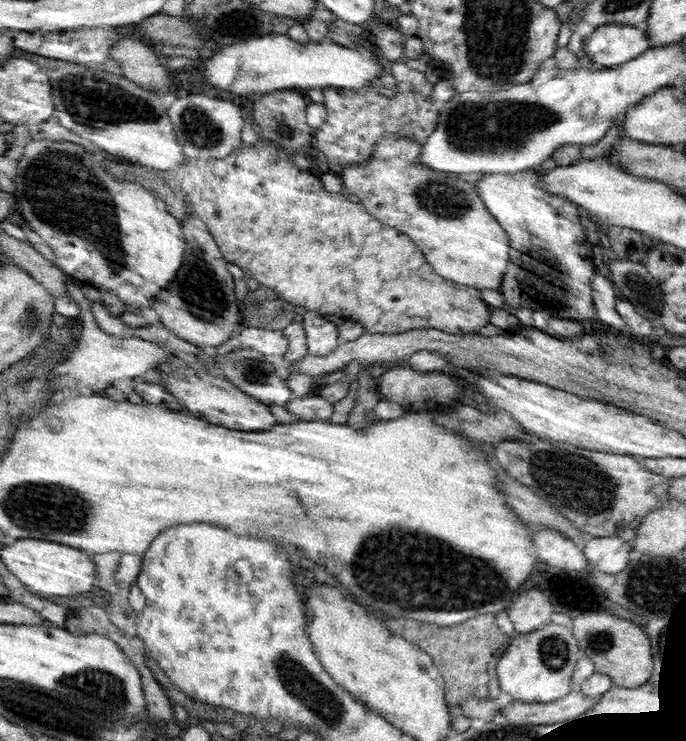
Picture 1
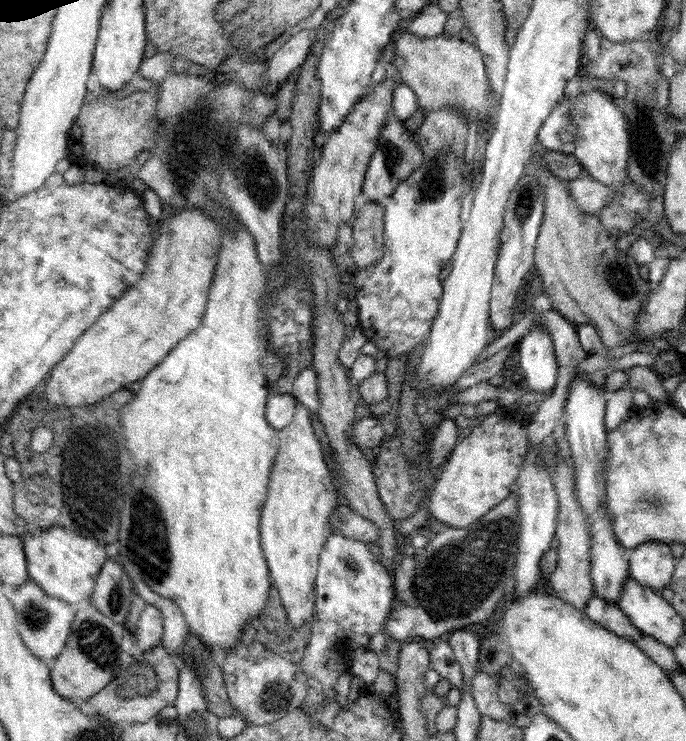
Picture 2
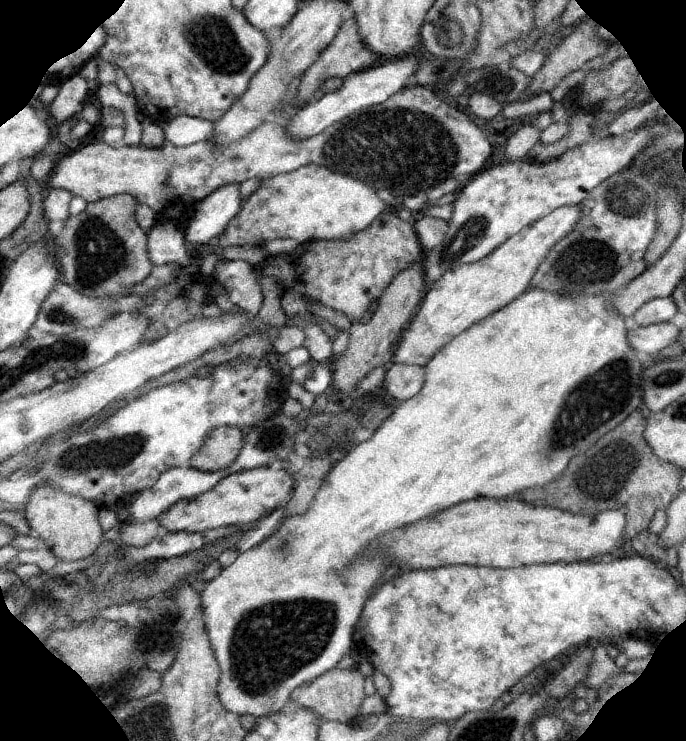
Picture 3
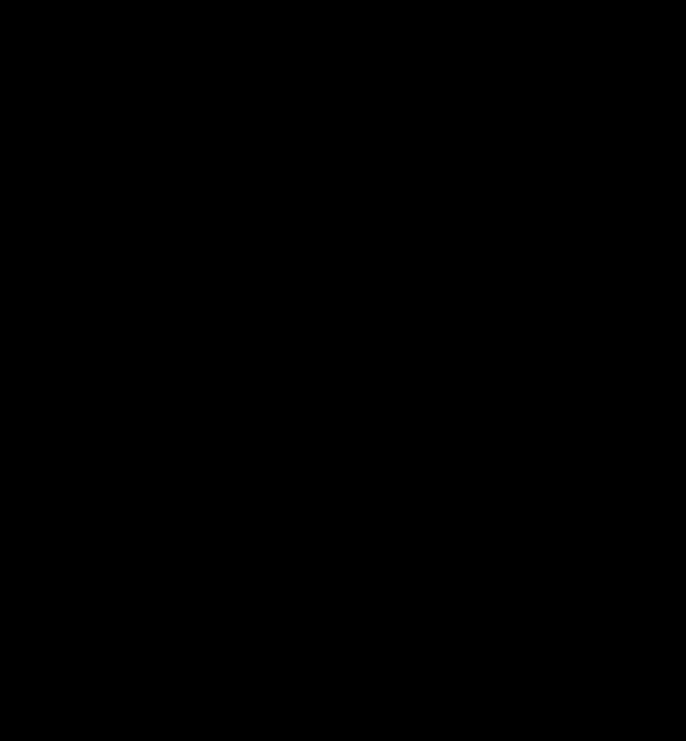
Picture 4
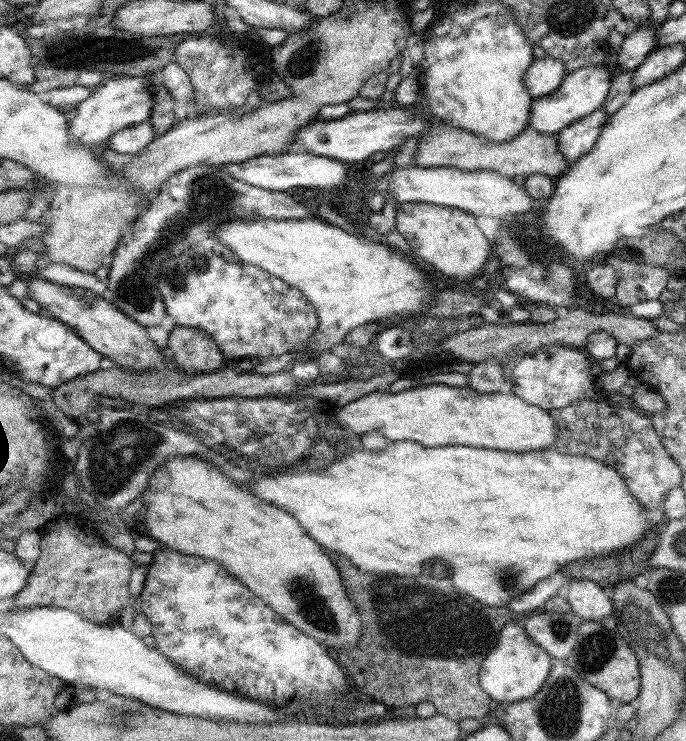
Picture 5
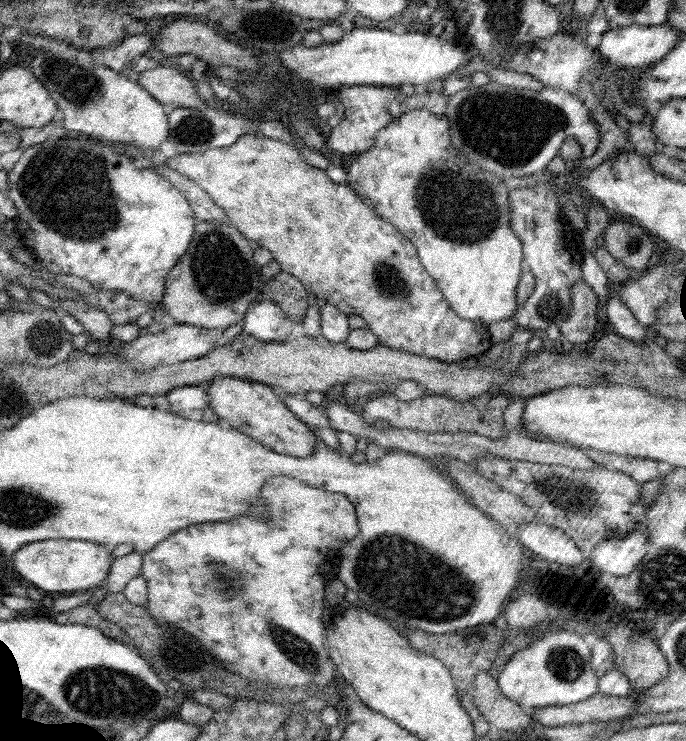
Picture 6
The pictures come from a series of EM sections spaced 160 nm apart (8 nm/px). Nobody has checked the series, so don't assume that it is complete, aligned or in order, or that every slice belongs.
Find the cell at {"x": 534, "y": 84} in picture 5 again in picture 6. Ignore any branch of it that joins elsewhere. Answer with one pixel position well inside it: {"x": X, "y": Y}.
{"x": 626, "y": 47}

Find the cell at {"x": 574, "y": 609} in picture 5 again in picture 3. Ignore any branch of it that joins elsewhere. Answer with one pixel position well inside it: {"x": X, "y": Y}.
{"x": 653, "y": 340}

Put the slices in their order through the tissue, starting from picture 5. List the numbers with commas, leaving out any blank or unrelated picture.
5, 2, 3, 1, 6

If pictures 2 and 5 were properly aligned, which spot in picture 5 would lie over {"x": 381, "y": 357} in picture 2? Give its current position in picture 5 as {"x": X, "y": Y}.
{"x": 314, "y": 330}

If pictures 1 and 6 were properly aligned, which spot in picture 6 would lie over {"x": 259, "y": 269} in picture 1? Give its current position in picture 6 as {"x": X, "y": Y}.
{"x": 275, "y": 245}

